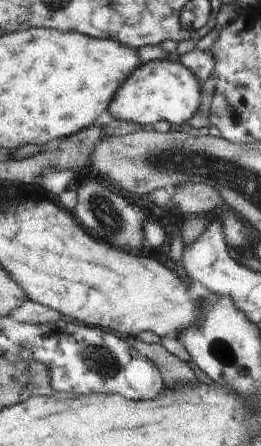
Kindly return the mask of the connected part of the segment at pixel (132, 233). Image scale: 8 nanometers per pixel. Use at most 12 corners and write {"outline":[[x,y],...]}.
{"outline":[[95,178],[72,214],[100,240],[142,254],[147,208]]}

